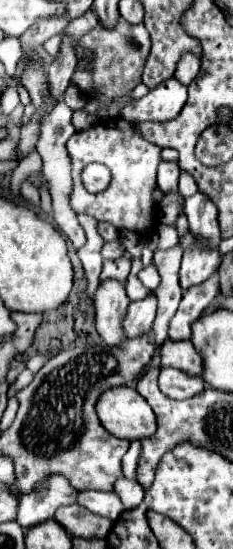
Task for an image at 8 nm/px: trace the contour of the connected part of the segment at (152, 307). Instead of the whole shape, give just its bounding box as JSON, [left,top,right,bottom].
[122,294,156,338]

